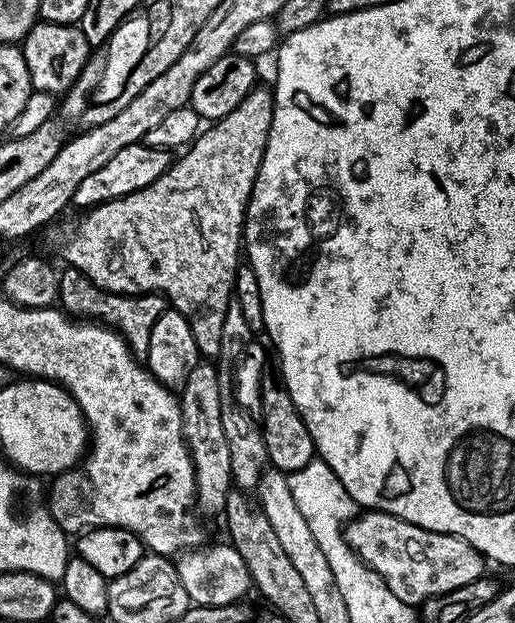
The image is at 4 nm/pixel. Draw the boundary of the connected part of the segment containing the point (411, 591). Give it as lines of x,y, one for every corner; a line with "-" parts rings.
365,510
357,514
344,529
344,539
359,555
362,562
374,569
382,581
398,597
398,601
419,605
435,595
445,595
486,571
486,560
464,539
446,533
427,531
384,511

